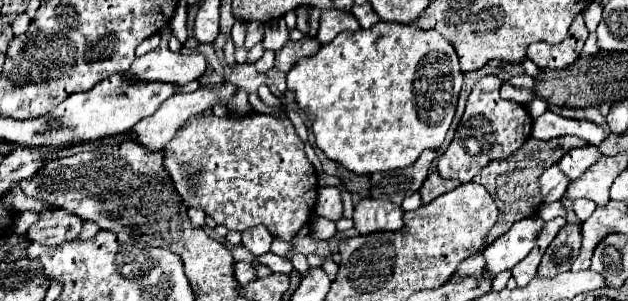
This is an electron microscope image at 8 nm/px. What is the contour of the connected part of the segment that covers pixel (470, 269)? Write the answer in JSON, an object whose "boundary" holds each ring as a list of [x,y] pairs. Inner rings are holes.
{"boundary":[[[475,255],[471,259],[465,259],[459,265],[459,271],[451,279],[457,279],[459,275],[477,275],[479,271],[483,271],[483,267],[485,267],[485,257],[483,255]]]}

